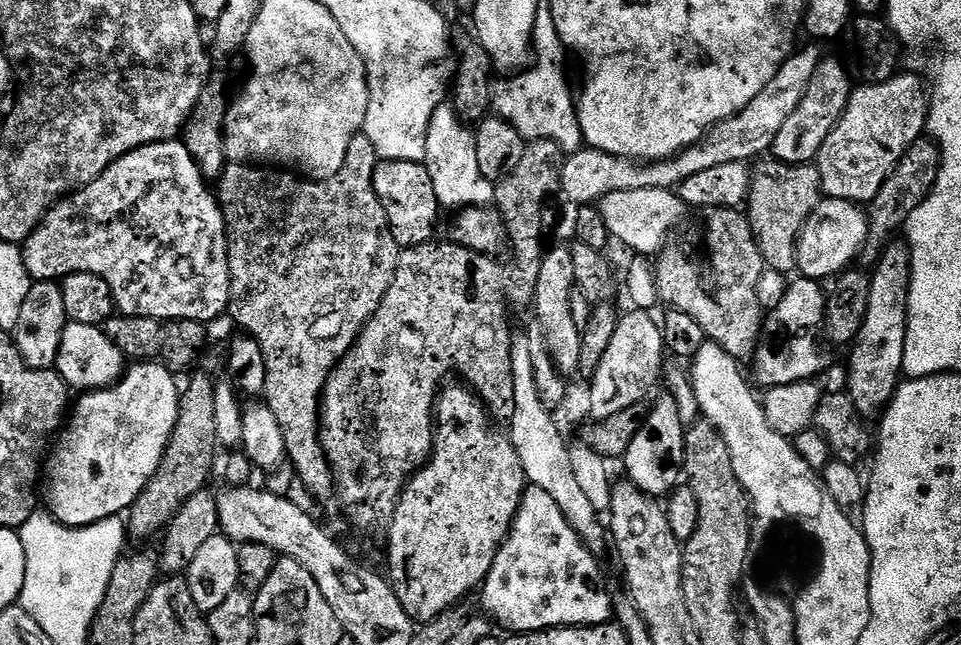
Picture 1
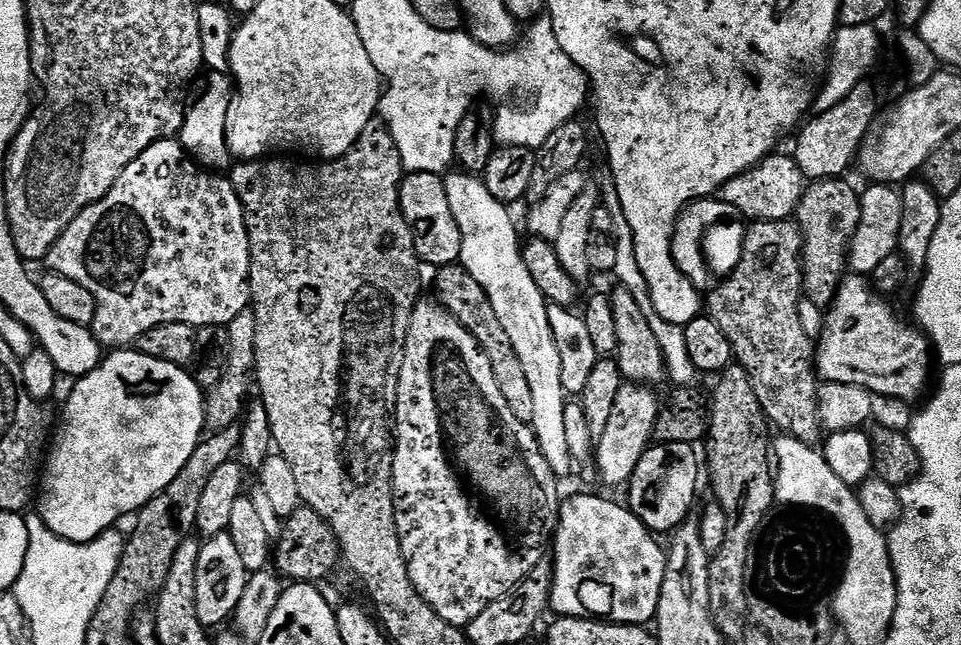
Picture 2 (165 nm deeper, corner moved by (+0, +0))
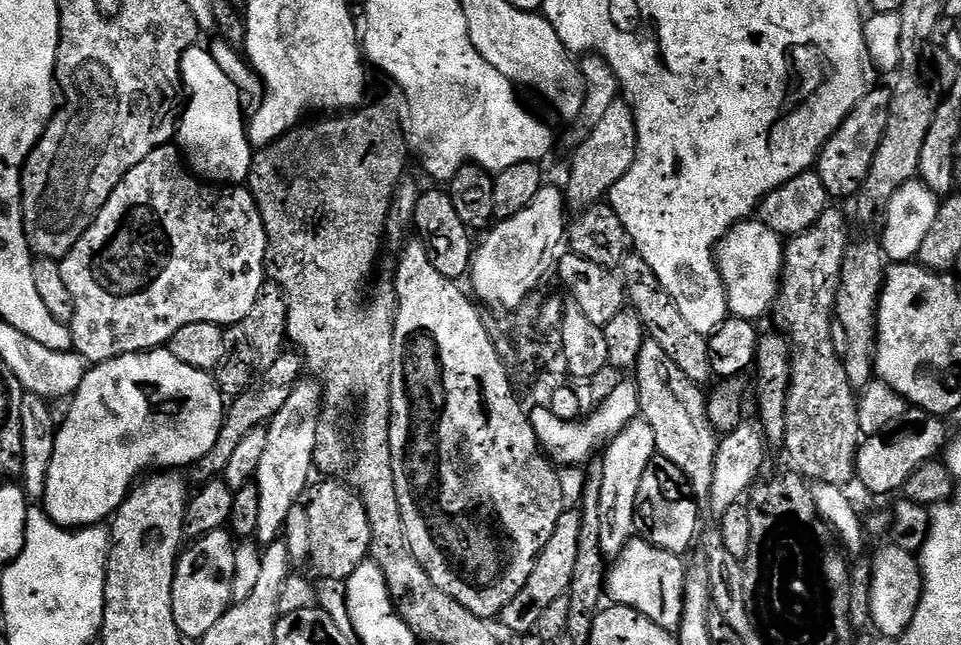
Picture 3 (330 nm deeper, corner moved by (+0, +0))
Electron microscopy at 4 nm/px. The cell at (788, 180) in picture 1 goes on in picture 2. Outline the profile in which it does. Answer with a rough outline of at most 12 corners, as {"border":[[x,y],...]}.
{"border":[[805,187],[794,213],[803,291],[827,309],[846,275],[861,193]]}

